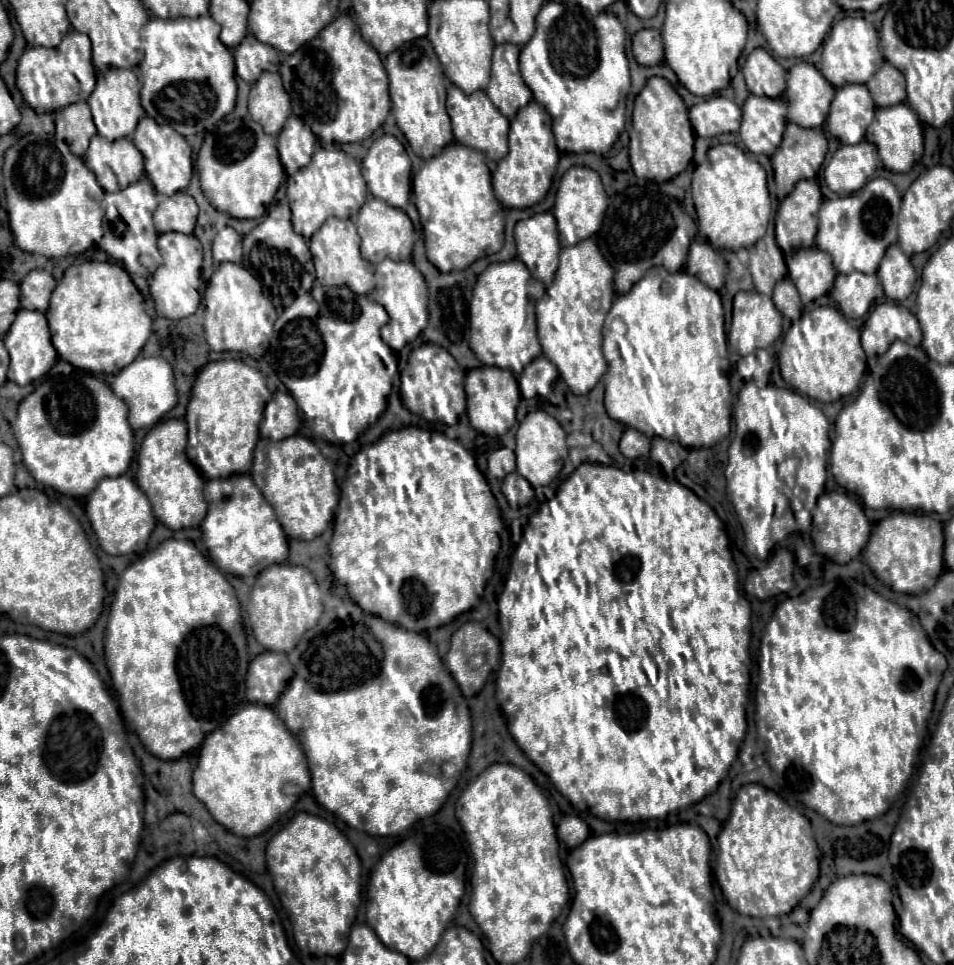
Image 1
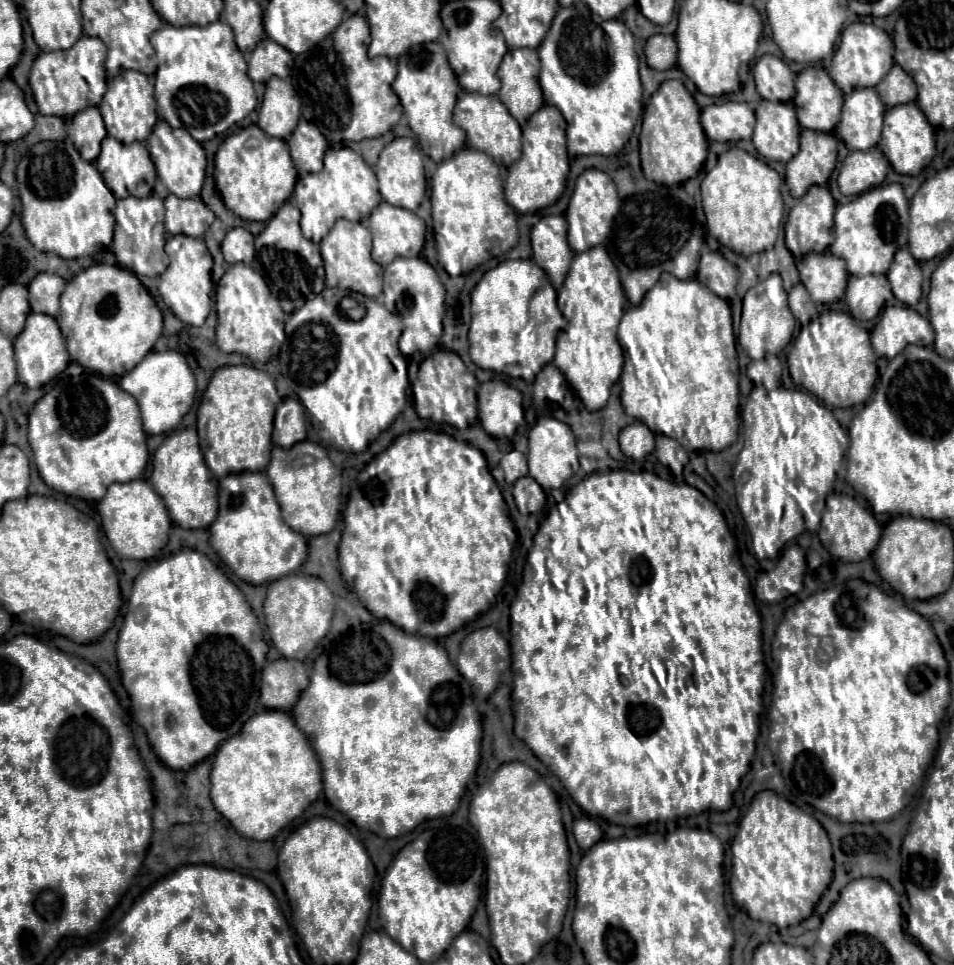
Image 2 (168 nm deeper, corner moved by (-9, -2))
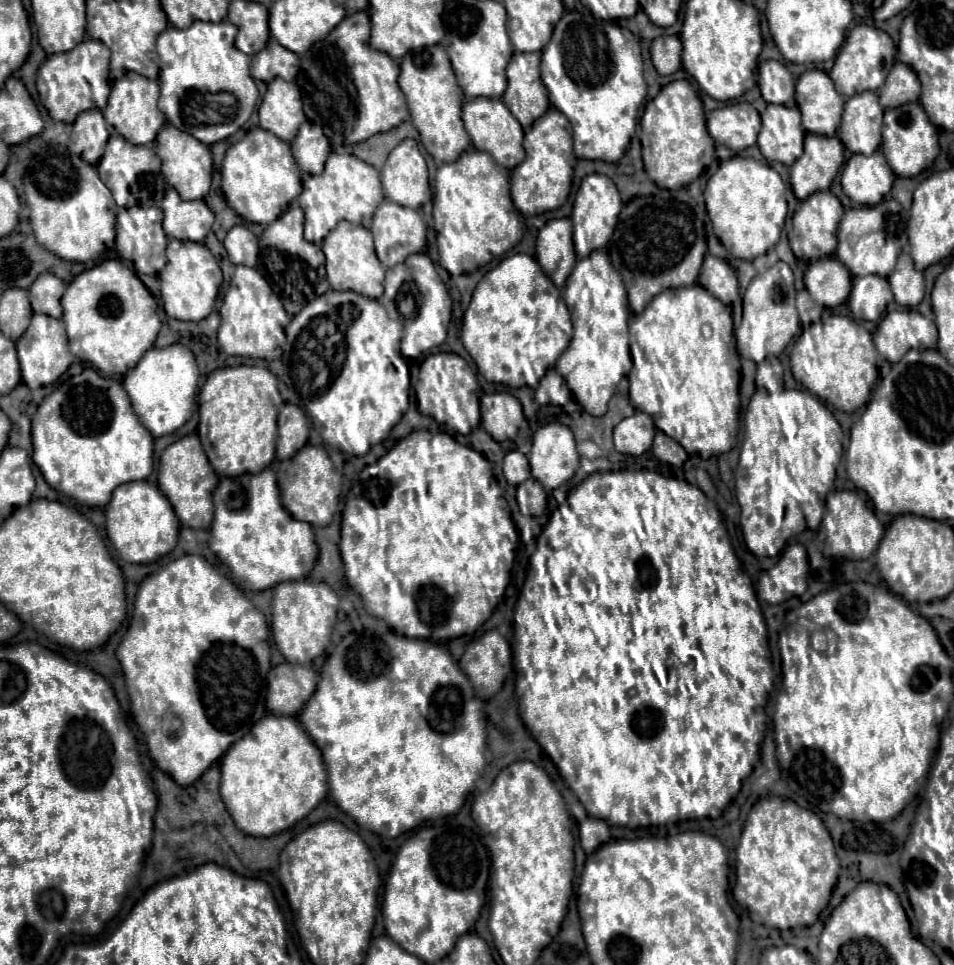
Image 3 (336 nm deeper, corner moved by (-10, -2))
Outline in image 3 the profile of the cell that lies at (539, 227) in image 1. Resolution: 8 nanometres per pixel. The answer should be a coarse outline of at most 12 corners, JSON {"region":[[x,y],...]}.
{"region":[[551,219],[535,257],[557,289],[577,261],[569,219]]}

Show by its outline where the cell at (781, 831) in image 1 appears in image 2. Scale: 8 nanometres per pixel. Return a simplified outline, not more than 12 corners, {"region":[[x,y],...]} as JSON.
{"region":[[774,791],[731,843],[752,919],[810,917],[832,879],[822,825]]}

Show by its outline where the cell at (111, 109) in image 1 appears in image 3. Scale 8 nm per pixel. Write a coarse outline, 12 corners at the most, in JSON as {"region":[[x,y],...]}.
{"region":[[137,73],[113,83],[105,121],[135,145],[165,125],[159,83]]}

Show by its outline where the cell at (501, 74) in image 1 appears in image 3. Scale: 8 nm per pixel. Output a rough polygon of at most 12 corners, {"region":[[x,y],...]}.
{"region":[[513,53],[503,103],[527,131],[549,109],[541,53]]}

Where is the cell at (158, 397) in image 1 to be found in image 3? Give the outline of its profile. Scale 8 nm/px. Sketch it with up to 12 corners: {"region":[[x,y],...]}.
{"region":[[151,347],[123,385],[153,437],[191,419],[199,369]]}

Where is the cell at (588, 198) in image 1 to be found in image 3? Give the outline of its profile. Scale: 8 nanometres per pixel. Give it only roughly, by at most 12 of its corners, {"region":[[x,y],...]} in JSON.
{"region":[[587,175],[571,221],[577,257],[603,249],[621,197],[607,175]]}

